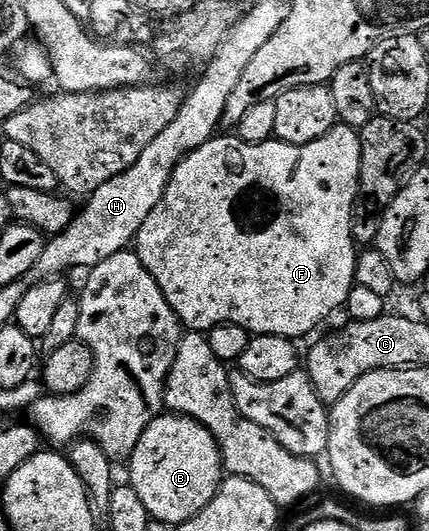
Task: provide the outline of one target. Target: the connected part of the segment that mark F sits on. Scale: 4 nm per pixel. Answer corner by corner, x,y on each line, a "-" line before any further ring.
337,123
329,133
322,135
322,139
314,139
314,143
305,145
291,145
275,139
251,145
235,135
217,135
198,147
189,157
185,157
182,163
178,163
166,187
166,195
162,195
162,203
158,203
158,207
150,211
150,219
142,223
134,242
134,251
146,271
154,275
162,295
166,295
166,303
170,303
170,307
176,312
181,326
188,331
207,334
208,330
222,323
238,323
238,327
246,327
250,335
261,333
301,339
307,333
314,332
335,309
343,310
348,304
350,291
356,284
358,248
352,242
352,208
360,193
361,159
359,132
348,125

